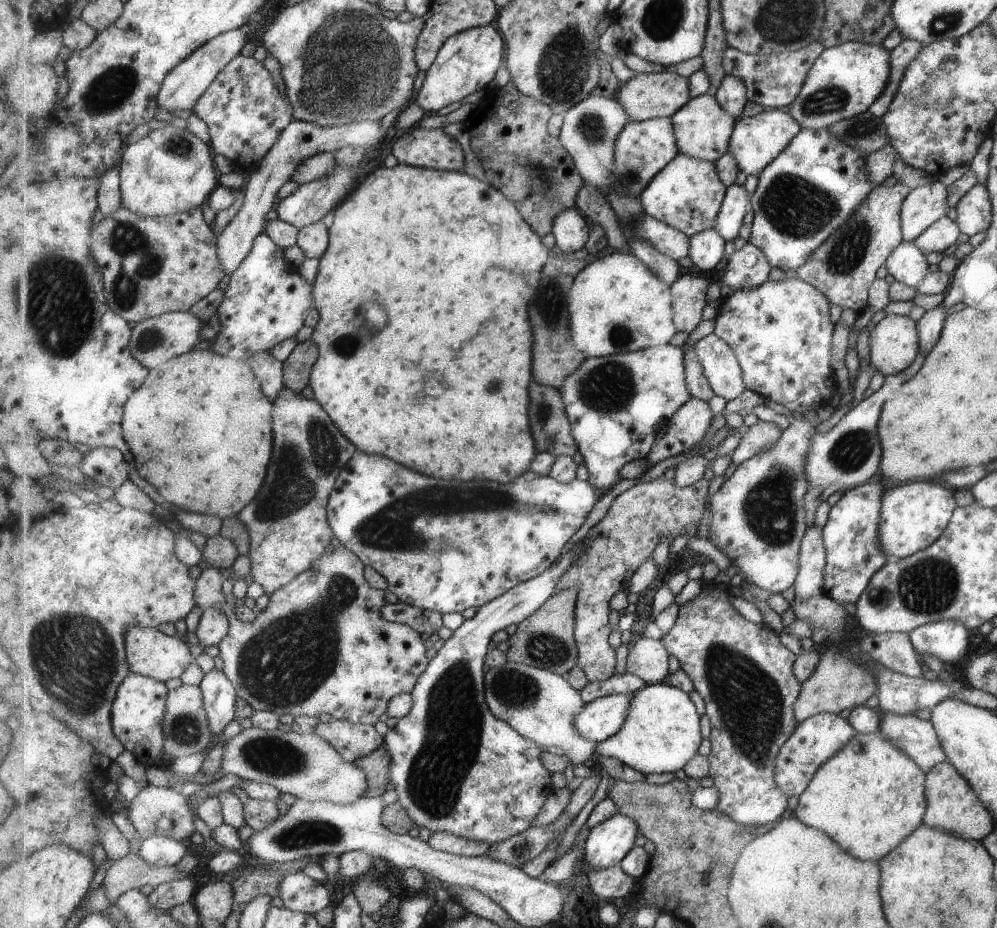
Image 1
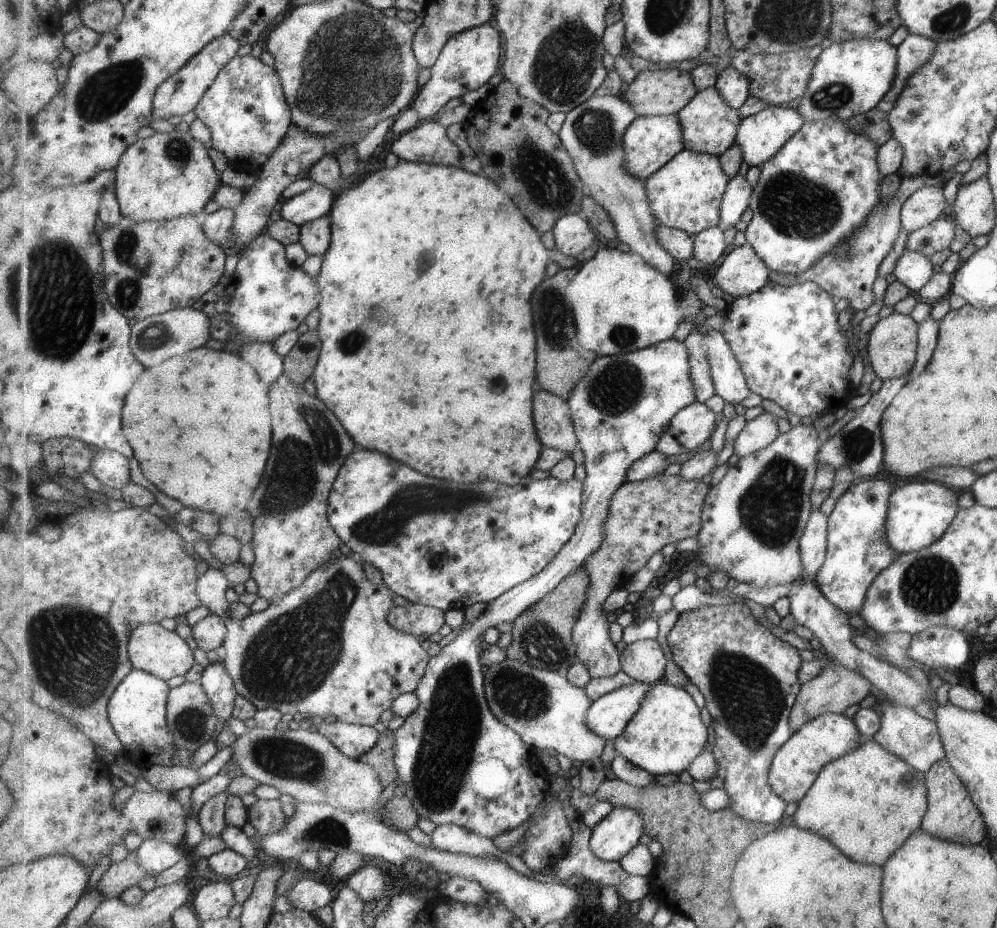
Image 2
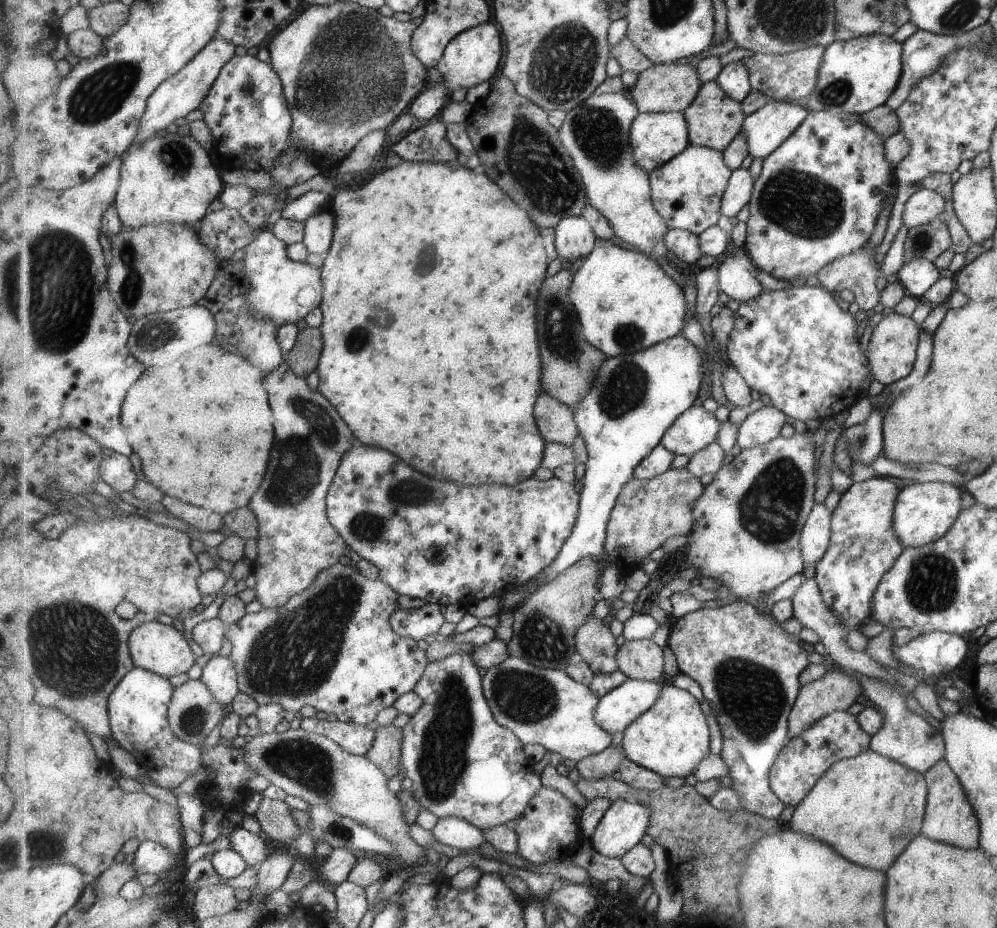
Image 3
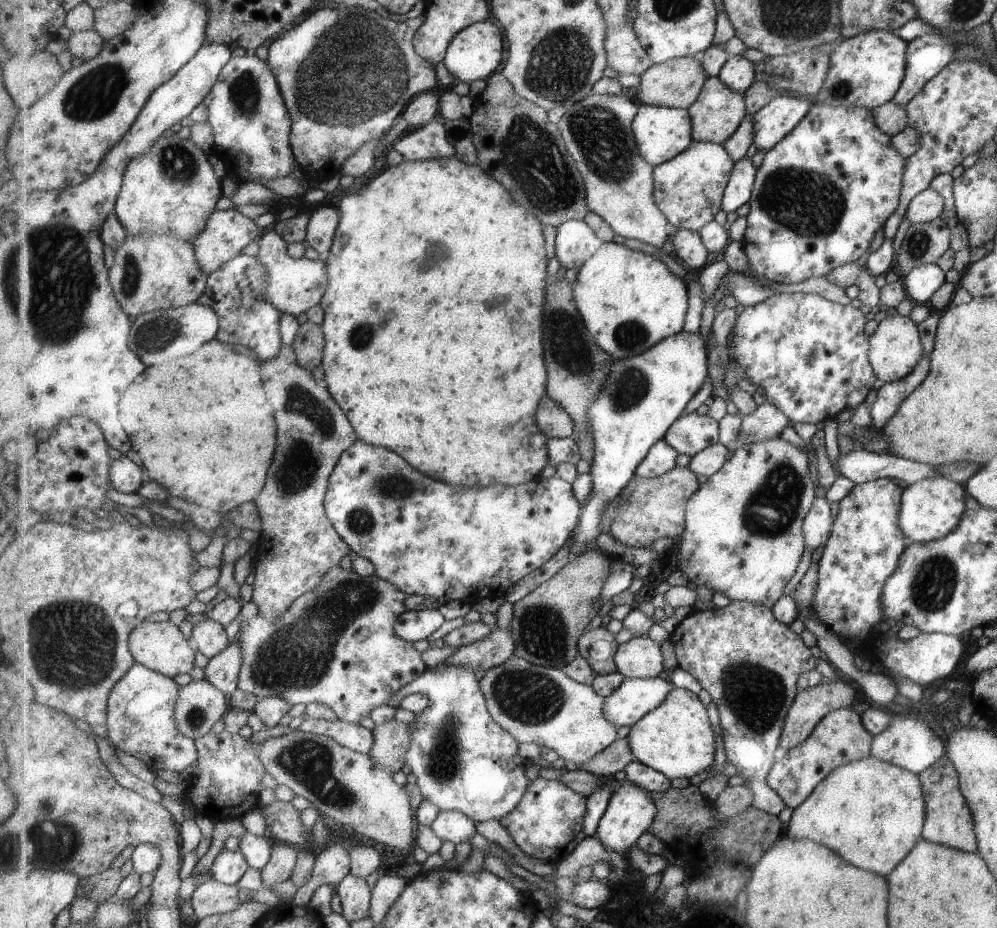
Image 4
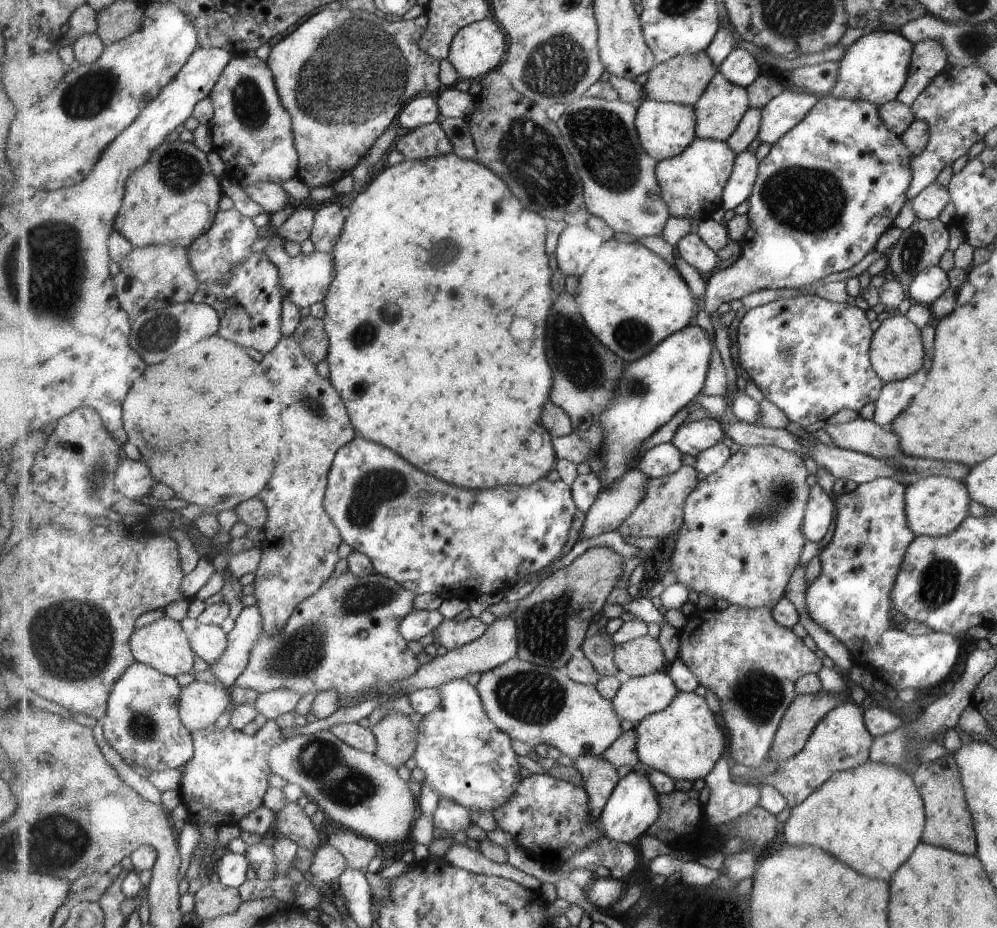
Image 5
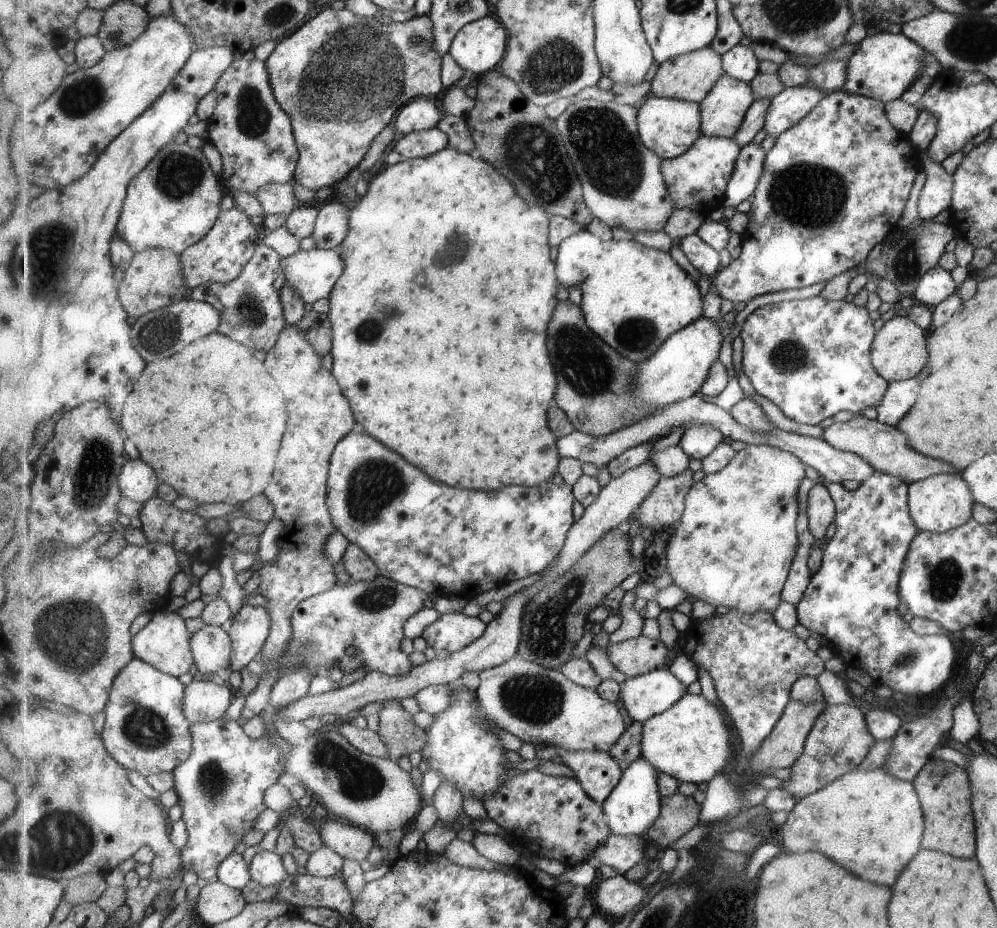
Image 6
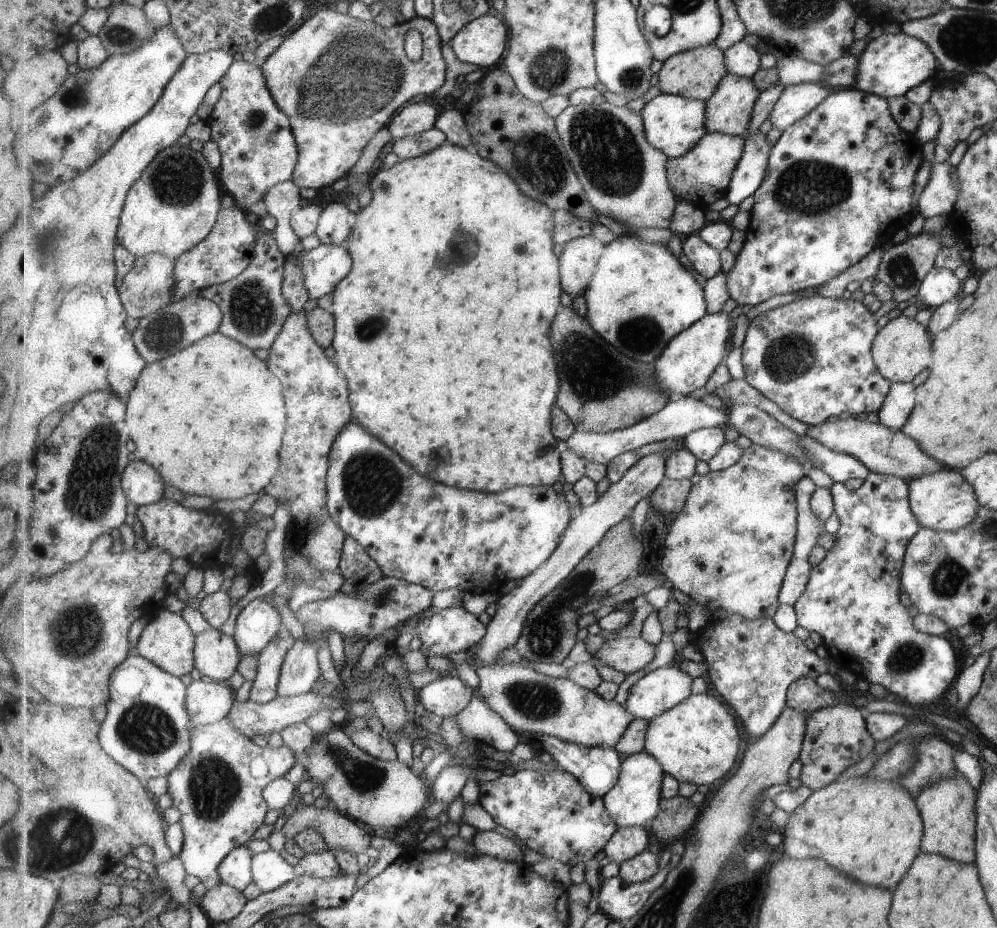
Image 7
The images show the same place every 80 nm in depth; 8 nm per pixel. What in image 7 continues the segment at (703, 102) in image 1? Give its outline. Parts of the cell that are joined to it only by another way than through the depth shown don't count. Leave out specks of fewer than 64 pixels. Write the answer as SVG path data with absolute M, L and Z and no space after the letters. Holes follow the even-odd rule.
M727 73L715 94L706 101L709 132L747 136L761 95L752 78Z

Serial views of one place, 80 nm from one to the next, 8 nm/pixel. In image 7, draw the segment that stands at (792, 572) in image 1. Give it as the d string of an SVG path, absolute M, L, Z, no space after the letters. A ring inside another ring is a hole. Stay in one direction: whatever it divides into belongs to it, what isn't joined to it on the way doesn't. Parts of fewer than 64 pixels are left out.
M752 444L744 450L743 456L733 466L725 470L710 471L701 480L694 484L687 504L683 510L675 515L676 519L670 528L666 538L665 556L663 559L663 576L673 583L673 588L684 592L695 604L705 606L709 610L728 610L730 614L740 614L748 619L760 619L761 617L774 618L777 611L783 605L781 589L794 557L796 536L798 533L798 506L796 501L797 483L805 476L804 466L792 456L787 456L781 451L771 450L761 445Z

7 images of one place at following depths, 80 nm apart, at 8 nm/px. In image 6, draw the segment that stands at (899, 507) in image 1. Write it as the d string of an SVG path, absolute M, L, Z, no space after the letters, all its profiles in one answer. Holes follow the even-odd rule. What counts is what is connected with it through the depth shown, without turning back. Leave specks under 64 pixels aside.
M959 472L939 473L927 478L910 482L908 505L910 516L919 531L942 533L957 528L972 518L973 500L969 485Z

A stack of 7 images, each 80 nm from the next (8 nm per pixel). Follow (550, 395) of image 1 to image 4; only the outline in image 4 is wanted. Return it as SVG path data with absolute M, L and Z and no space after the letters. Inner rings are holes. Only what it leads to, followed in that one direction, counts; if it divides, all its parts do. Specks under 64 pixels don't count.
M548 394L539 403L539 426L549 439L572 436L575 421L566 408L554 401Z

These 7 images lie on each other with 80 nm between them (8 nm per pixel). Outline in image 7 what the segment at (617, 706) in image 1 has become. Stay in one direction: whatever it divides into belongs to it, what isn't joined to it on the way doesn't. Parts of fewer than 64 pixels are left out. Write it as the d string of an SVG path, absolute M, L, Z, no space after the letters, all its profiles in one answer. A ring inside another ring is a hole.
M666 666L643 675L629 688L625 703L637 719L652 721L691 696L693 678L679 666Z

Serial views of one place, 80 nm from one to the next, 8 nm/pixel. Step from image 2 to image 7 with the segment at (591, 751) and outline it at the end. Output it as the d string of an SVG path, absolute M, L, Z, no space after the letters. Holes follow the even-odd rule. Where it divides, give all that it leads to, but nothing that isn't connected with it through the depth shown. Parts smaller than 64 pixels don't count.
M493 663L477 668L480 678L479 694L484 696L485 702L498 712L511 728L516 732L527 731L532 736L553 735L570 743L577 743L586 747L604 746L616 747L627 729L634 722L636 716L629 712L625 704L621 705L615 700L605 700L595 690L575 684L574 680L557 679L540 673L530 665L516 665L513 663Z

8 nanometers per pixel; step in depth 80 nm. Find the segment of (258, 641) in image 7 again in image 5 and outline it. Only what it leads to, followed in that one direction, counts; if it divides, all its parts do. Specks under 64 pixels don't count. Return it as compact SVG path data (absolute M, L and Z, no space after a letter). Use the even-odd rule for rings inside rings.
M254 604L245 607L236 620L236 625L228 633L229 644L223 656L209 666L214 672L217 684L231 690L234 682L248 667L251 651L256 640L264 634L264 620L261 609Z

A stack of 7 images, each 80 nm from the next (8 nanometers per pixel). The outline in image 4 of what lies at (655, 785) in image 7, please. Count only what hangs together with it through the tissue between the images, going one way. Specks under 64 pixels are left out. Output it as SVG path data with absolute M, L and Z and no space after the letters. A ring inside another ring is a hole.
M624 780L622 787L619 787L611 797L609 806L600 820L595 837L607 850L627 854L635 846L635 842L645 832L648 832L657 814L658 806L652 799L650 792L633 781Z

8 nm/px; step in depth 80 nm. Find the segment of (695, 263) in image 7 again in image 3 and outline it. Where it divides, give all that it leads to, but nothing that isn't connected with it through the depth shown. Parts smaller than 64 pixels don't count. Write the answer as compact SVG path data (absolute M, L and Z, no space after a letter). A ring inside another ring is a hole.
M670 229L665 239L670 255L677 264L695 264L704 255L699 236L688 230Z

